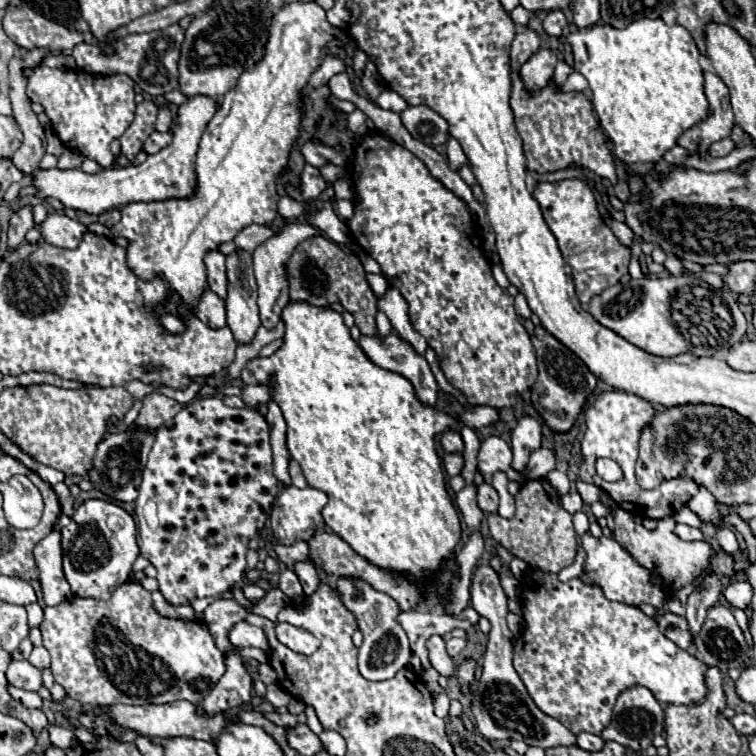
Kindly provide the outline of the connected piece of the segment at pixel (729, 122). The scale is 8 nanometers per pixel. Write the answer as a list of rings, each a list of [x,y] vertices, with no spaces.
[[[704,72],[704,80],[704,92],[710,104],[708,118],[692,126],[692,130],[686,130],[678,142],[682,148],[690,152],[706,152],[714,142],[730,138],[734,128],[734,114],[726,84],[710,72]]]

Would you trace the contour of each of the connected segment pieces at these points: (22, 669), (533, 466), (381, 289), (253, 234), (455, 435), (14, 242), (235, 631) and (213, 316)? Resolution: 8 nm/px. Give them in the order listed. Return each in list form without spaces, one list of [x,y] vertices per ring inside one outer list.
[[[26,660],[10,662],[10,666],[6,670],[6,678],[12,686],[22,688],[22,690],[38,692],[42,688],[42,672]]]
[[[538,448],[530,454],[530,464],[526,468],[526,478],[536,480],[544,478],[550,470],[556,468],[556,456],[550,448]]]
[[[366,274],[366,280],[368,280],[368,284],[370,284],[376,298],[382,298],[386,294],[386,290],[390,288],[388,280],[384,276],[380,276],[380,274]]]
[[[252,224],[248,228],[244,228],[232,242],[220,246],[222,254],[232,254],[236,248],[246,250],[246,252],[254,252],[262,242],[266,242],[270,236],[276,236],[278,230],[272,226],[260,226],[260,224]]]
[[[446,430],[442,434],[440,442],[446,452],[462,452],[464,450],[464,442],[462,442],[462,436],[458,430]]]
[[[24,206],[20,210],[16,210],[16,214],[12,216],[10,228],[8,228],[8,248],[18,248],[24,242],[26,232],[34,226],[32,222],[32,208]]]
[[[238,622],[230,628],[230,634],[228,634],[230,642],[234,646],[254,646],[254,648],[262,648],[262,650],[268,650],[268,644],[266,644],[266,636],[260,628],[256,626],[250,626],[248,622]]]
[[[206,290],[202,294],[202,300],[198,304],[196,316],[210,328],[224,328],[226,326],[226,308],[224,308],[224,300],[218,298],[218,294],[214,294],[212,290]]]

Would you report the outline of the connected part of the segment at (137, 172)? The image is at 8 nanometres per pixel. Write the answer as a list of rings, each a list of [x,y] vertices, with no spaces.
[[[190,96],[188,102],[178,106],[176,118],[172,124],[172,142],[162,148],[158,154],[148,156],[148,160],[140,166],[126,166],[126,168],[104,168],[98,174],[86,174],[80,168],[62,170],[62,168],[36,168],[32,172],[32,186],[38,190],[36,198],[56,198],[64,204],[64,208],[84,210],[88,214],[102,214],[112,208],[120,208],[128,202],[152,202],[164,198],[186,198],[192,194],[192,186],[196,186],[196,152],[200,138],[216,114],[218,100],[210,96]]]

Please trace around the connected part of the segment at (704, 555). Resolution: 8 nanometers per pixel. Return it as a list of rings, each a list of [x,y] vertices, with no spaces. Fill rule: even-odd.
[[[606,492],[602,494],[600,502],[610,510],[610,516],[614,518],[614,538],[640,562],[642,566],[656,568],[662,578],[666,590],[674,592],[686,584],[690,584],[696,576],[700,576],[708,568],[708,558],[710,558],[710,544],[708,542],[684,542],[680,540],[672,530],[674,530],[674,518],[668,516],[666,522],[660,522],[654,532],[646,530],[642,524],[636,522],[636,516],[630,514],[628,510],[622,510]]]

